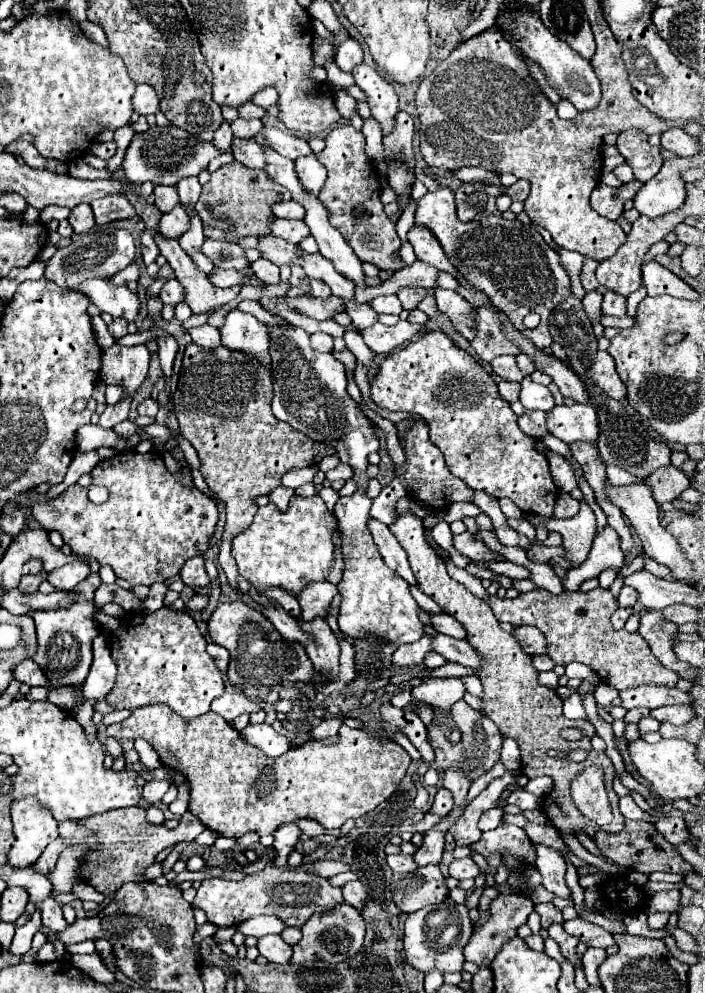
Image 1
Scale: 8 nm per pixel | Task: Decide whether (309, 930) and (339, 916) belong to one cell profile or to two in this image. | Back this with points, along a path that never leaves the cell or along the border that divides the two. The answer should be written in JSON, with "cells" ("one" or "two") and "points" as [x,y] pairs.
{"cells":"one","points":[[324,926]]}

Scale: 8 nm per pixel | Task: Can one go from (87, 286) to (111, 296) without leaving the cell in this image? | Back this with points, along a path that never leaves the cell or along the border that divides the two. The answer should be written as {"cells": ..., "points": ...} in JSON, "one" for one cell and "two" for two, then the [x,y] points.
{"cells":"one","points":[[99,291]]}

